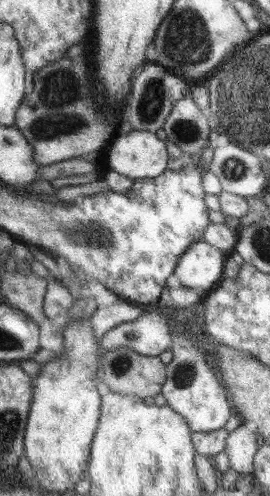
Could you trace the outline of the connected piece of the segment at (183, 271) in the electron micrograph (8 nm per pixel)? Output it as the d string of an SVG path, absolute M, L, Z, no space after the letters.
M201 239L183 253L175 274L184 287L205 297L223 280L228 253Z

